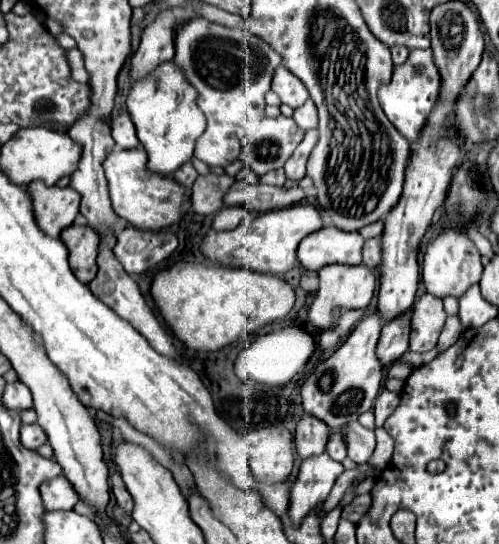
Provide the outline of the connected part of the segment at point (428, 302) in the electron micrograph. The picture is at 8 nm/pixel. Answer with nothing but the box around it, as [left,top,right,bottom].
[410,295,446,353]

